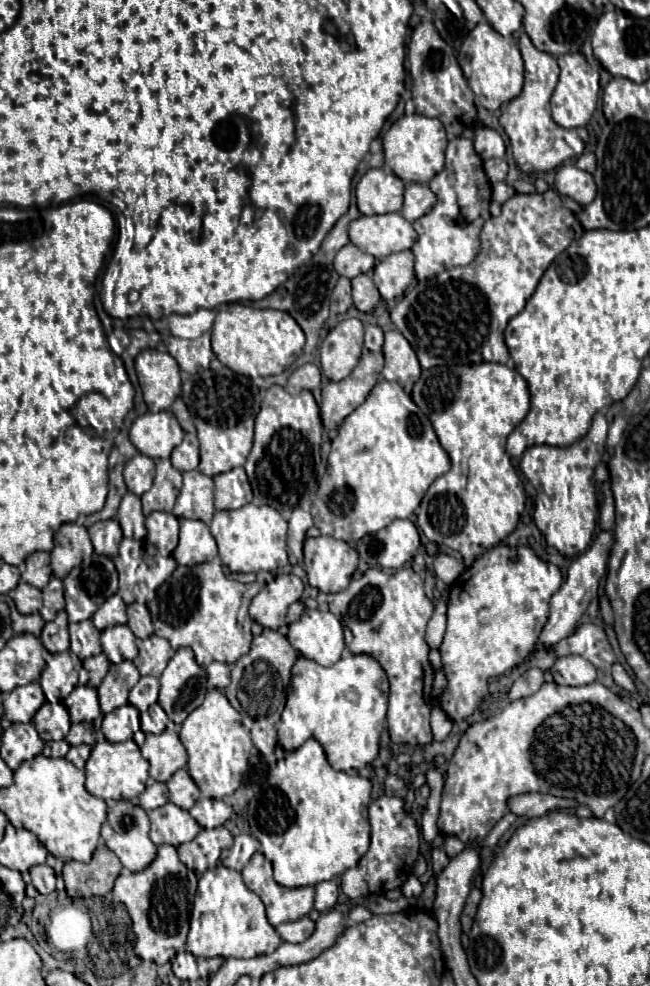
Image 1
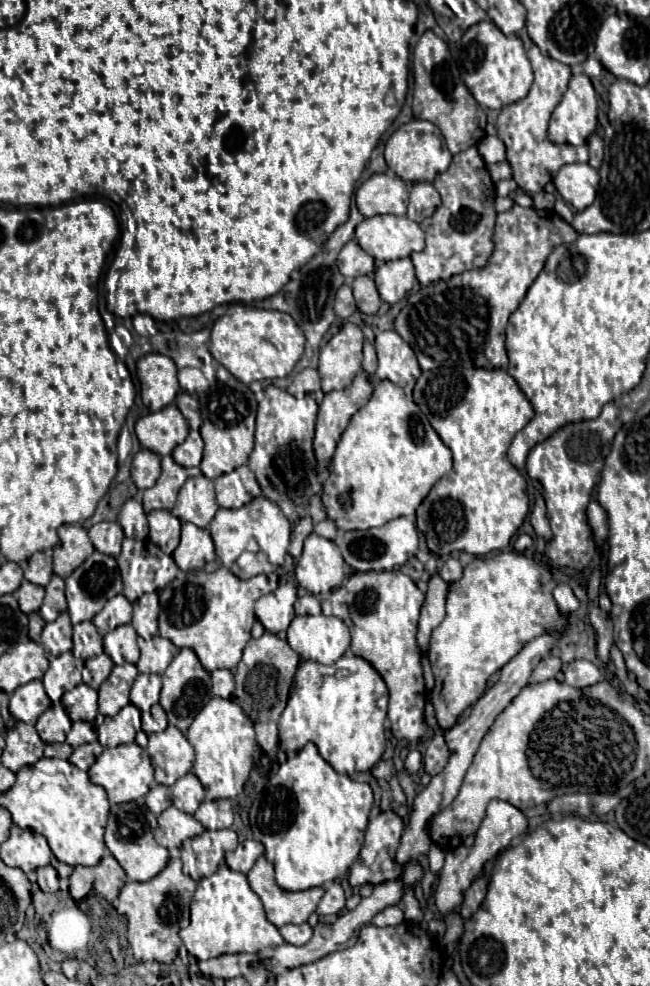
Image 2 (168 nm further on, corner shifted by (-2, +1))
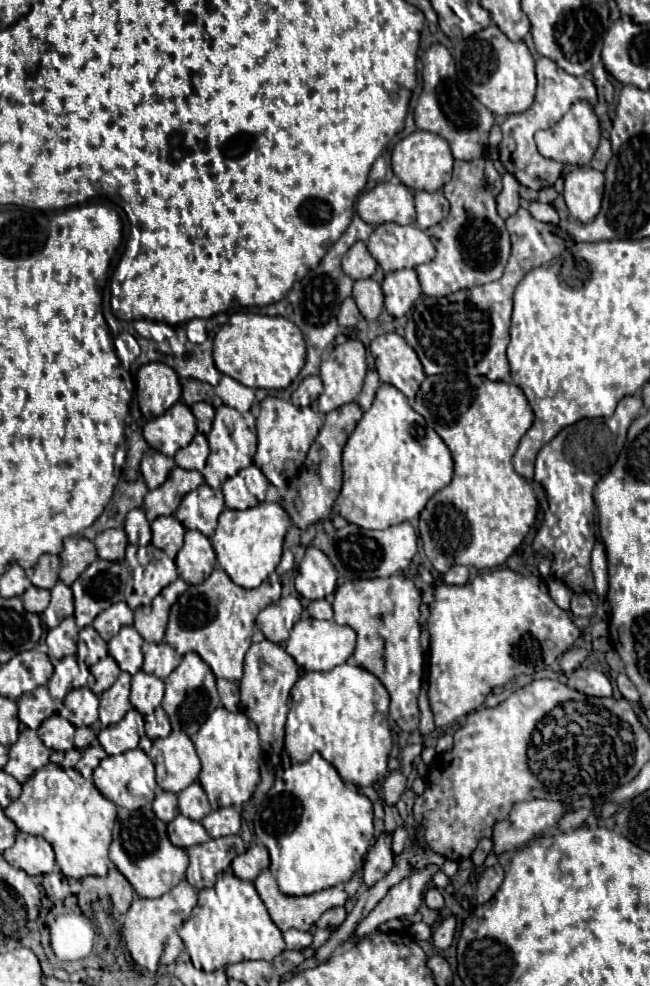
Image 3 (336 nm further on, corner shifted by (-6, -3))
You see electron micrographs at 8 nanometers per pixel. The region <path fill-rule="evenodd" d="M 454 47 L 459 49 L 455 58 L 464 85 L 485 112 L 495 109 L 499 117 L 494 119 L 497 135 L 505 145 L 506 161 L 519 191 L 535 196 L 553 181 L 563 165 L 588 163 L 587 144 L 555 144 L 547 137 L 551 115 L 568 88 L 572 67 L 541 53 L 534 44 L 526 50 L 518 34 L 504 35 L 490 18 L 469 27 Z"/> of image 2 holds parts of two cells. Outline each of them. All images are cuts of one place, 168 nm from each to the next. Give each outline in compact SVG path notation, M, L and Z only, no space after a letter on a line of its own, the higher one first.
M485 18L469 27L454 47L459 49L459 55L456 53L455 58L460 77L485 112L495 109L494 112L498 113L502 107L521 101L529 94L534 74L518 34L504 35L490 18Z
M534 44L526 50L526 53L534 74L531 90L521 101L502 107L500 112L496 113L499 119L497 121L494 119L494 123L497 135L506 148L506 161L511 167L512 179L519 186L519 191L535 196L547 183L553 181L563 165L588 163L589 152L587 144L582 146L555 144L547 137L551 115L568 88L573 72L572 67L541 53Z

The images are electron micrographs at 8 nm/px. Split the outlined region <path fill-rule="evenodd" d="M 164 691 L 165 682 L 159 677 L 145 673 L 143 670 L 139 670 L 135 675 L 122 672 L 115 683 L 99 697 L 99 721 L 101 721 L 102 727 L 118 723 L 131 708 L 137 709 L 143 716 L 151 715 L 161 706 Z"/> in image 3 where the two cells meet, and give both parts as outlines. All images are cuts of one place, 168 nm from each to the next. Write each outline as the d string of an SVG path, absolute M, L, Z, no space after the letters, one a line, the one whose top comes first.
M139 670L131 679L131 706L143 716L151 715L161 706L164 691L164 680Z
M127 672L119 674L115 683L99 697L99 721L102 727L121 721L132 708L130 703L132 675Z

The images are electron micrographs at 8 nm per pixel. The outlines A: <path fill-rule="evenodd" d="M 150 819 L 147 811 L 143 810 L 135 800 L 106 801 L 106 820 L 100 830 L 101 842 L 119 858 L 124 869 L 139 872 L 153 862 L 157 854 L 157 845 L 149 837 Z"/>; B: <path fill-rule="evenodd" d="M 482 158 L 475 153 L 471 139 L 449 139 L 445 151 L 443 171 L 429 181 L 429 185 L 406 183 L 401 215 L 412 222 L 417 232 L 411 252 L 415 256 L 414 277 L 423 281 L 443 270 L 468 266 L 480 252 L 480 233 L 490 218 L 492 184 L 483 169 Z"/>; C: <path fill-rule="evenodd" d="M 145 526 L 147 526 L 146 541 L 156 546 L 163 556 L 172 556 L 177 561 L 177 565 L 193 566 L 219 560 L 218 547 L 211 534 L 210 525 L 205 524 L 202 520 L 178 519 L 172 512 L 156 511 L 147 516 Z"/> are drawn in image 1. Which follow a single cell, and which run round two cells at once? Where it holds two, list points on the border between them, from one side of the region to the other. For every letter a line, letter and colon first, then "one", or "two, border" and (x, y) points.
A: one
B: two, border (428, 185), (436, 197), (435, 203), (430, 210), (412, 223)
C: two, border (179, 519), (177, 545), (172, 551), (172, 555)

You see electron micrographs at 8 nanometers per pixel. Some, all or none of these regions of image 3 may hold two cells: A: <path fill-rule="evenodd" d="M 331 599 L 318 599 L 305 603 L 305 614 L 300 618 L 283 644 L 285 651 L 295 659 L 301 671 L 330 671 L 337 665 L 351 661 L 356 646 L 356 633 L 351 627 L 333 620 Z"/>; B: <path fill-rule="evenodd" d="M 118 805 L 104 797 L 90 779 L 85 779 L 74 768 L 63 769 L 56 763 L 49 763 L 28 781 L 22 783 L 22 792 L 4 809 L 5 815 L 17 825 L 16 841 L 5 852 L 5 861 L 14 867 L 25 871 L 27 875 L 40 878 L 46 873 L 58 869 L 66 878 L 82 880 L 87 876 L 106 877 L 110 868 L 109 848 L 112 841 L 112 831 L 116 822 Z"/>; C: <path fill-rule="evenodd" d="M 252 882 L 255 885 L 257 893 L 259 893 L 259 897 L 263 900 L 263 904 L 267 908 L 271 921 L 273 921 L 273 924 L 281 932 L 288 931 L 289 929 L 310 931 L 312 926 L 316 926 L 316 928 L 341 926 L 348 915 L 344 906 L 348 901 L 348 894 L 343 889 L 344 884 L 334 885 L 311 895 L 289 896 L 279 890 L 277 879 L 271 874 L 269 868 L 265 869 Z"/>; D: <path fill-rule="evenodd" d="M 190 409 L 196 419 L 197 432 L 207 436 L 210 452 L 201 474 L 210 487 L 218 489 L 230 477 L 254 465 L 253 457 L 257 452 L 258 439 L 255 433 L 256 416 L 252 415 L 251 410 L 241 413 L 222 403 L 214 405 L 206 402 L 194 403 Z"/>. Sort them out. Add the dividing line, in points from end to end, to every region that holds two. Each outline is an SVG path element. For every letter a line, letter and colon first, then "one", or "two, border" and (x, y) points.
A: two, border (304, 614), (314, 618), (332, 620)
B: two, border (18, 831), (21, 830), (35, 836), (42, 836), (52, 847), (57, 868)
C: two, border (343, 906), (338, 905), (329, 908), (314, 923), (315, 925)
D: two, border (215, 405), (211, 428), (207, 436)

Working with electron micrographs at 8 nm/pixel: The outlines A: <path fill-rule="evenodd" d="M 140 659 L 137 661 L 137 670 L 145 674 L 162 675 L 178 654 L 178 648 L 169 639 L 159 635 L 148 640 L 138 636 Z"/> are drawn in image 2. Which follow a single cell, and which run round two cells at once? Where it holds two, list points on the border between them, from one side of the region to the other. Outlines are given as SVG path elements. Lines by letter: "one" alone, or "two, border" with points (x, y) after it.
A: one

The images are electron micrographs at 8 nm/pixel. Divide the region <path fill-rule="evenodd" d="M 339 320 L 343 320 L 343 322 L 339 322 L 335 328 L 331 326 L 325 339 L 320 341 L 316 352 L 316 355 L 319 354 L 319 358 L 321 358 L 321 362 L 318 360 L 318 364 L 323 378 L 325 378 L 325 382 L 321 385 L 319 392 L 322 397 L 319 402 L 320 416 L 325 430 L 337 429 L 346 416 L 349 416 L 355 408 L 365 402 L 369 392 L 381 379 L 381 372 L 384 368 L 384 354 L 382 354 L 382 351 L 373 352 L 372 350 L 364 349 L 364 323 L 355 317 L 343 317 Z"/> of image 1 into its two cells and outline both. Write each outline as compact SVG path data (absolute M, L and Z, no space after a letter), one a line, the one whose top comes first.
M343 317L335 328L331 326L330 331L323 341L320 341L316 355L319 354L321 362L318 360L323 378L328 381L340 381L351 374L353 368L357 366L362 351L364 350L364 323L355 317Z
M364 349L357 366L353 368L349 376L346 376L343 380L337 382L328 380L323 382L319 392L322 397L319 405L322 426L325 430L337 429L341 423L343 423L346 416L349 416L355 408L358 408L358 406L365 402L369 392L371 392L372 388L375 387L375 384L381 379L383 368L384 354L382 354L382 351L373 352L372 350Z

